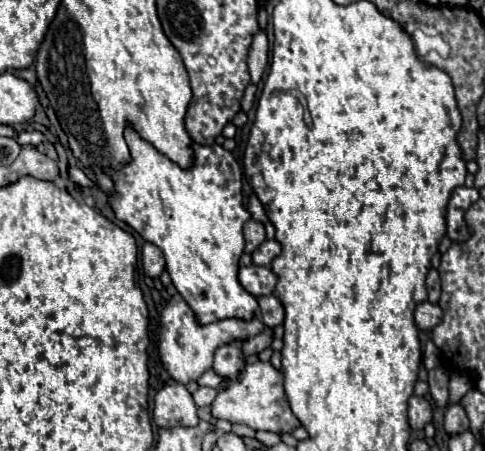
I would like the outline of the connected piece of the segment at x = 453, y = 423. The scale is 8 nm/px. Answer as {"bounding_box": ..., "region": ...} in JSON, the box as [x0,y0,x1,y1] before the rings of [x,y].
{"bounding_box":[444,403,468,435],"region":[[[456,403],[452,407],[448,407],[446,417],[444,417],[444,429],[448,435],[460,435],[462,431],[468,429],[468,417],[466,411]]]}

